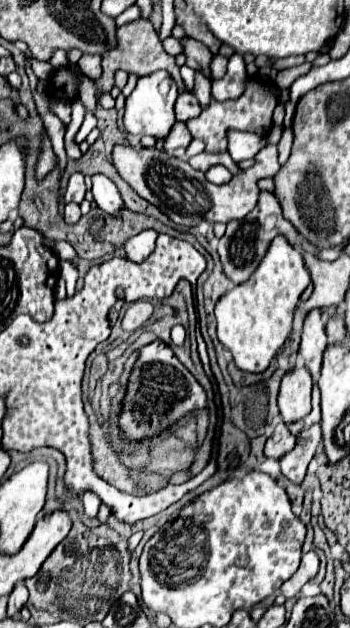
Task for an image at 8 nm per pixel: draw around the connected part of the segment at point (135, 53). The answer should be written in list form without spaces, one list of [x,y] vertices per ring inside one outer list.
[[[136,20],[136,22],[130,22],[130,24],[124,24],[116,30],[116,48],[108,50],[106,54],[102,54],[102,76],[94,80],[94,86],[96,86],[96,98],[100,92],[110,92],[114,88],[114,74],[116,70],[126,70],[130,74],[136,74],[138,78],[140,76],[146,76],[148,72],[156,72],[156,70],[168,70],[172,74],[172,78],[178,82],[178,92],[184,94],[184,84],[182,84],[182,78],[180,78],[180,72],[178,72],[178,66],[174,62],[174,56],[170,56],[164,48],[162,48],[162,42],[158,40],[158,34],[156,30],[152,28],[150,20]]]

